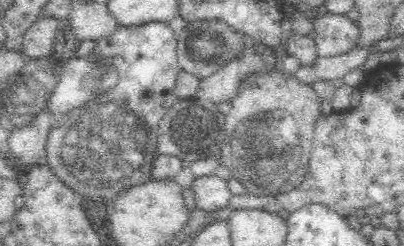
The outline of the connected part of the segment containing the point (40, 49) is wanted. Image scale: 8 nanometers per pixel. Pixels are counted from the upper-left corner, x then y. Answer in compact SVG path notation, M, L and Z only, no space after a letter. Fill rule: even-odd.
M40 17L23 35L23 56L30 59L50 56L60 33L58 19Z

